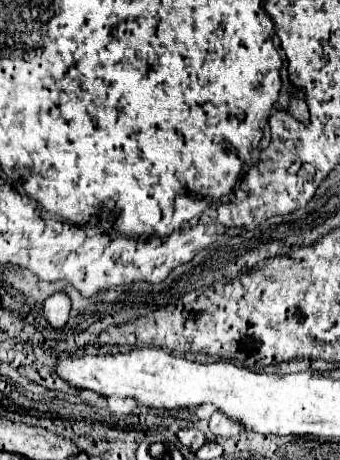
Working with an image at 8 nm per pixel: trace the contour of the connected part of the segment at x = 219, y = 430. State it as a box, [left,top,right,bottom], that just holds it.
[210,410,244,436]

